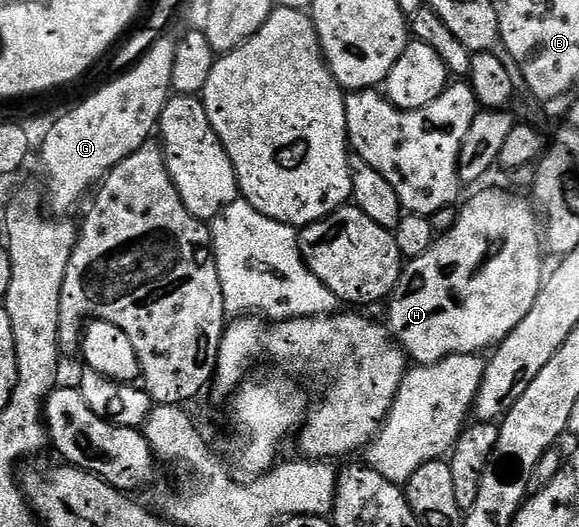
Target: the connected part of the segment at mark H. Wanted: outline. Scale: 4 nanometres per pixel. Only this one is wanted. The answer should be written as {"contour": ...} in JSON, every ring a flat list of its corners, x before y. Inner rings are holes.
{"contour":[[486,188,483,192,476,193,466,205,464,205,465,203,461,205,458,220,450,227,450,231,439,235,429,250,409,261,403,267,402,277,398,280,398,285,394,287,394,291,388,300,388,305,390,304,388,327,394,339,401,344,407,357,415,365,438,364,444,357,451,354,485,353,485,348,490,350,499,345,504,338,508,338,508,334,512,330,516,330,516,326,520,326,520,322,524,322,524,318,528,318,528,310,532,310,544,281,544,271,542,272,544,236,540,231,539,213,536,211,535,205,529,199,527,200,522,196,513,196,510,192,501,192,498,188]]}

